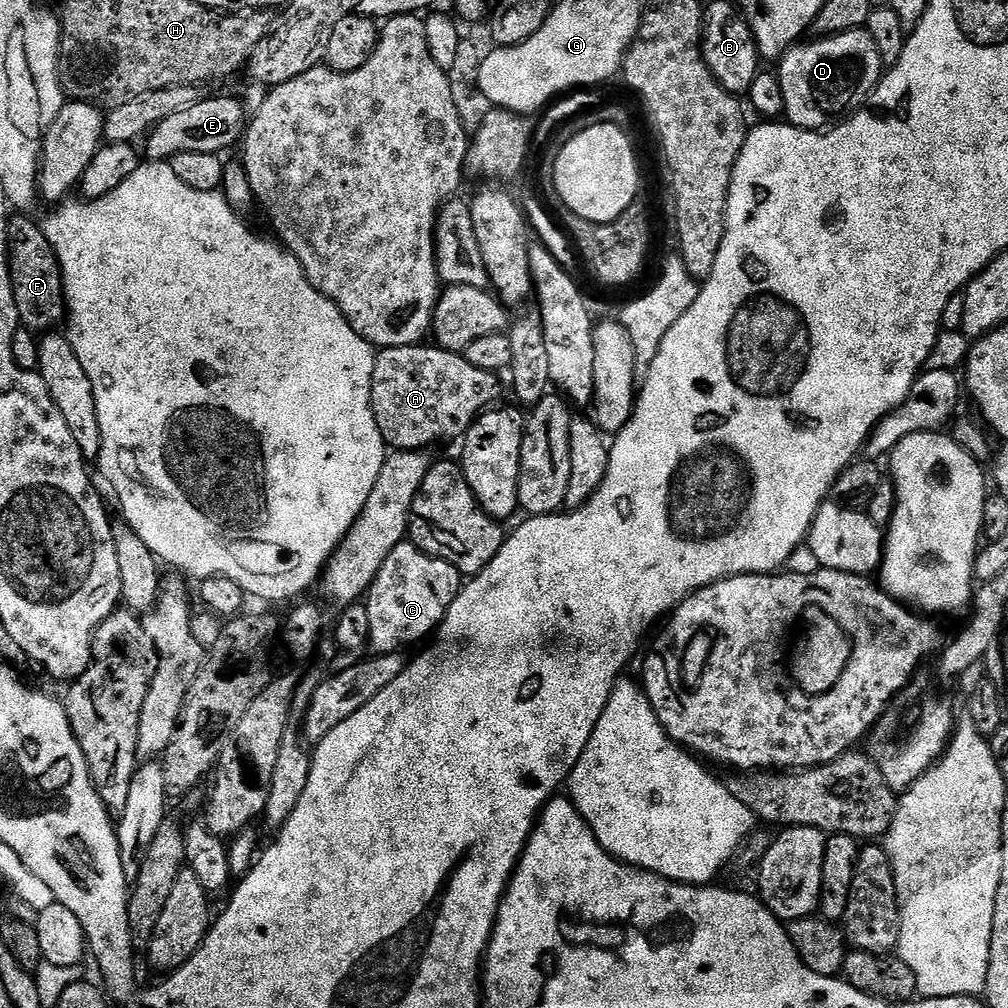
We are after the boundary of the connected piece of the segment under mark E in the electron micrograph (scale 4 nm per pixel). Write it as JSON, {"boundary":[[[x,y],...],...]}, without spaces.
{"boundary":[[[230,96],[202,98],[187,110],[172,114],[157,124],[147,137],[148,146],[144,148],[147,157],[154,162],[164,162],[178,153],[223,153],[222,150],[241,141],[247,125],[248,112],[241,99]]]}

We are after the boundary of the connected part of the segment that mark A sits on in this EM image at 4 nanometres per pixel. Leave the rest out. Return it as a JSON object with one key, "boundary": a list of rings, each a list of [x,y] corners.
{"boundary":[[[423,343],[407,344],[401,348],[382,348],[377,351],[372,375],[372,409],[380,421],[385,445],[401,452],[431,449],[431,444],[443,440],[459,441],[482,413],[497,403],[500,396],[500,376],[490,370],[472,365],[464,354],[448,352],[439,346],[424,348]]]}

